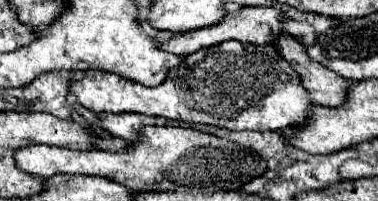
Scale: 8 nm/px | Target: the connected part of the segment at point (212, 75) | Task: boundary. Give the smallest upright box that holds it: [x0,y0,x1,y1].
[70,40,312,130]

